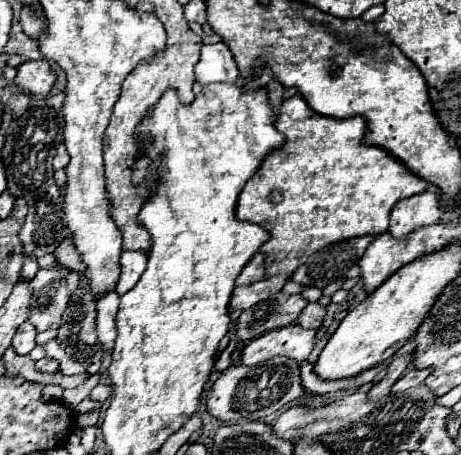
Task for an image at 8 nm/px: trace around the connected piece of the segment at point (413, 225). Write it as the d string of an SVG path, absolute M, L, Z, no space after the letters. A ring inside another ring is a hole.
M430 184L430 188L422 194L416 194L412 198L396 202L390 214L390 228L394 240L404 240L412 232L432 226L440 222L442 206L440 206L440 190Z

